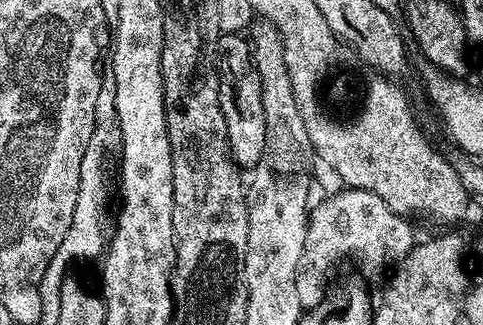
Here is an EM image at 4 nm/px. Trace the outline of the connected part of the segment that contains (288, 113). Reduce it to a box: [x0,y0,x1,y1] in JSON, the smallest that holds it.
[248,23,315,170]

